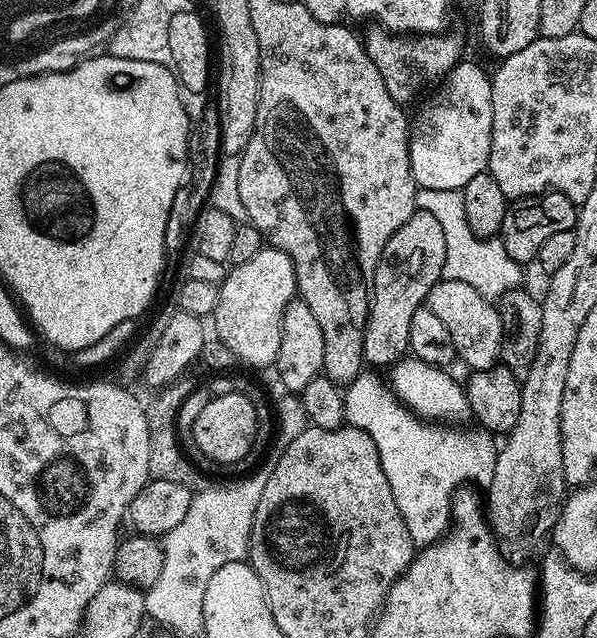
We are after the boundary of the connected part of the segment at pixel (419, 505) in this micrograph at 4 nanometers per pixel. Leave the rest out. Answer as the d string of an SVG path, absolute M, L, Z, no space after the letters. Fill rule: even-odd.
M378 372L358 373L346 386L343 394L346 424L365 431L373 439L377 455L381 459L381 471L385 471L385 479L389 479L389 491L393 491L393 499L397 499L397 511L401 511L401 519L405 519L405 527L409 527L413 543L417 547L426 547L446 537L453 524L453 498L461 486L471 483L474 477L491 478L495 470L497 441L492 434L479 427L475 427L472 433L465 434L453 430L453 427L444 427L418 417L395 396L390 384L384 378L382 381L375 373Z

